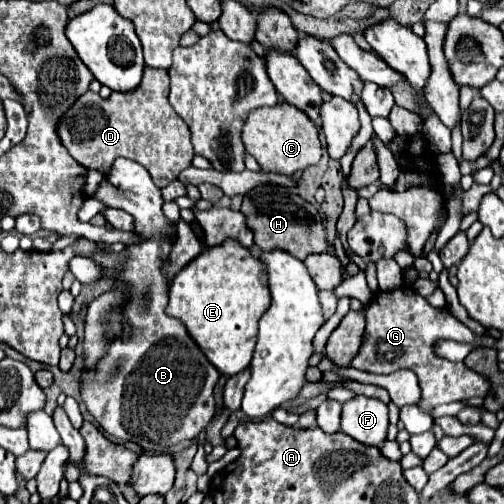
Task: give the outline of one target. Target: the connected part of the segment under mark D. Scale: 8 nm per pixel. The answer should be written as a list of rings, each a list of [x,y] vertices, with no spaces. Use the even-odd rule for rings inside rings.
[[[146,67],[140,87],[132,93],[112,93],[108,99],[102,99],[98,93],[86,91],[84,95],[80,95],[76,99],[76,103],[58,121],[56,133],[60,137],[60,143],[78,161],[78,165],[82,165],[84,169],[96,169],[102,175],[106,175],[112,169],[112,163],[118,157],[132,159],[132,161],[140,163],[150,173],[152,181],[162,189],[170,181],[174,181],[180,171],[190,167],[192,157],[194,157],[194,147],[190,143],[188,125],[184,123],[184,119],[168,103],[168,89],[170,89],[168,71],[164,71],[164,69],[156,71],[156,69]]]

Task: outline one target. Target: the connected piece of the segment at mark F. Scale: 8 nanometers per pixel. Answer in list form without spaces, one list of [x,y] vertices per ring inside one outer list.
[[[356,395],[342,405],[342,431],[368,447],[380,447],[388,433],[388,407],[378,399]]]

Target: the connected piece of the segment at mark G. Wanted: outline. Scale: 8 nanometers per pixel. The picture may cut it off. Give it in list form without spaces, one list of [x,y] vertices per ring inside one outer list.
[[[412,287],[394,289],[388,293],[376,293],[372,303],[366,307],[366,331],[362,337],[362,347],[352,361],[354,369],[388,375],[398,369],[410,369],[416,373],[422,389],[422,411],[430,411],[436,405],[486,397],[490,383],[486,377],[474,373],[464,363],[452,363],[448,359],[434,355],[434,343],[440,337],[448,337],[460,343],[480,343],[492,347],[496,341],[492,337],[478,337],[464,323],[460,323],[448,309],[436,309],[418,295]]]

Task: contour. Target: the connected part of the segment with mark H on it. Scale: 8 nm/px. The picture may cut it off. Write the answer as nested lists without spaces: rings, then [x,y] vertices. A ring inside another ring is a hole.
[[[260,185],[260,189],[252,189],[252,193],[244,197],[242,213],[246,215],[248,227],[254,233],[254,243],[260,251],[282,249],[304,261],[308,255],[326,253],[328,249],[326,229],[322,221],[318,221],[318,209],[290,189],[280,189],[276,185]]]

